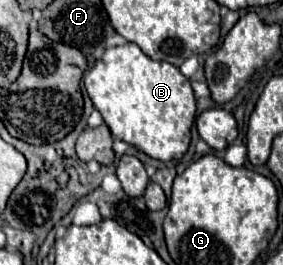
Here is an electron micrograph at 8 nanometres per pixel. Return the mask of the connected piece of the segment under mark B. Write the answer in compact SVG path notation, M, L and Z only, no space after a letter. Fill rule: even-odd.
M135 43L111 47L85 73L85 89L103 115L115 139L121 139L153 159L179 161L191 139L195 119L195 95L187 77L167 61L153 61Z

